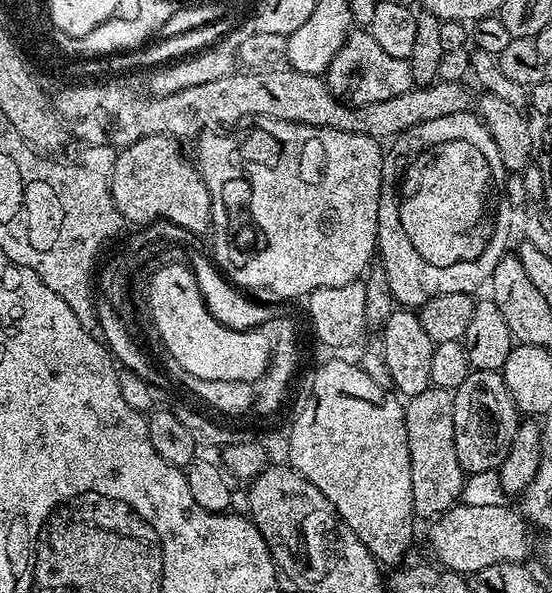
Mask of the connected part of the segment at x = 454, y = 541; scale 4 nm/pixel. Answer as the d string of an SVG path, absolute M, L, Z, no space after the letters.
M465 503L451 507L429 524L433 558L445 570L473 573L488 569L488 565L529 560L532 527L515 508L513 511L498 503Z

